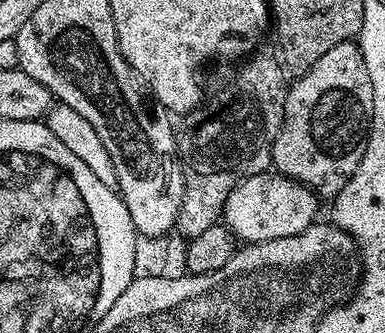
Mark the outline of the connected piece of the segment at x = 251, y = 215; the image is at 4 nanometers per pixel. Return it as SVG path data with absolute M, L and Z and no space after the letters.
M269 170L246 178L236 184L234 190L230 190L224 203L222 223L231 230L237 241L244 244L261 244L278 238L290 238L294 234L302 234L302 230L317 223L316 203L316 193L305 184Z

